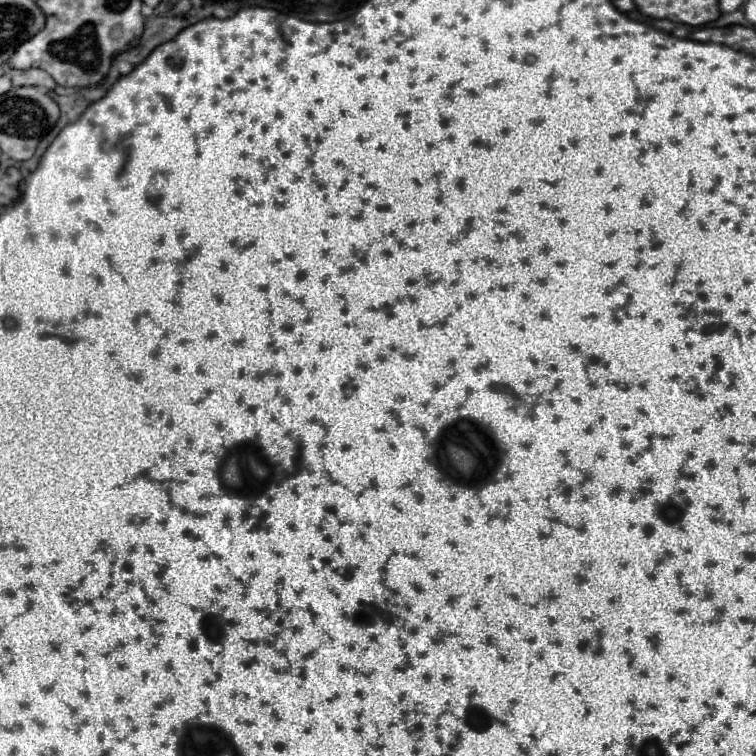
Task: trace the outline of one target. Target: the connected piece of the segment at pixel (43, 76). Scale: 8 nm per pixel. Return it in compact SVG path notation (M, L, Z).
M29 68L29 70L11 70L9 72L11 80L15 86L43 86L47 90L53 90L57 84L55 80L39 68Z

